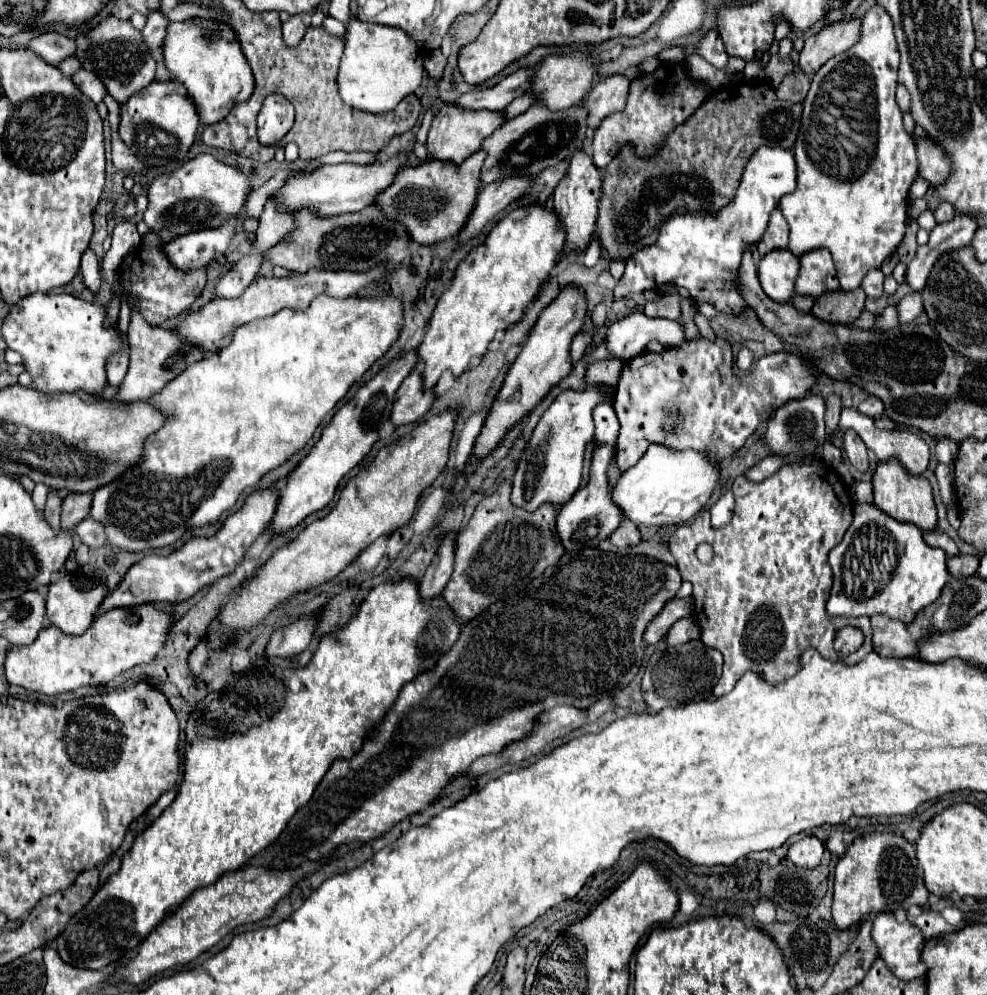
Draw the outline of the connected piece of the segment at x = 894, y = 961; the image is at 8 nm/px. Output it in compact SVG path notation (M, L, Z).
M878 913L872 927L872 937L878 945L880 957L900 979L916 979L926 975L922 963L924 935L910 921L898 921L894 913Z

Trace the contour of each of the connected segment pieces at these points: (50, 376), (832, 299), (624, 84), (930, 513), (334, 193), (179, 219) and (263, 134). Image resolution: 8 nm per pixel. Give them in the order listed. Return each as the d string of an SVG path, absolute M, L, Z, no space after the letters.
M34 293L10 307L2 325L2 335L6 345L24 357L34 387L46 393L96 397L106 383L104 359L120 349L118 329L104 329L104 317L102 303L86 303L68 293Z
M862 287L854 291L826 293L814 303L812 315L818 317L820 321L852 325L858 319L860 311L864 309L864 299L866 299L866 293L862 291Z
M608 75L594 83L590 93L582 101L590 109L588 127L596 129L606 115L622 111L628 99L628 89L630 81L624 75Z
M896 461L880 463L874 473L874 505L884 511L886 515L894 517L902 523L914 523L922 531L934 531L936 529L936 505L932 499L932 487L924 477L908 475L908 471Z
M394 155L384 163L370 163L370 165L356 165L356 163L340 163L340 165L326 165L316 169L314 173L294 173L288 183L274 195L280 199L280 207L290 209L310 209L318 211L320 215L340 215L340 213L354 213L362 211L364 207L372 205L376 197L386 191L396 179L396 175L404 169L408 157Z
M200 153L182 165L182 169L176 169L170 175L160 175L152 183L148 191L150 205L144 213L144 221L152 227L152 231L166 227L176 235L216 229L244 209L250 191L252 185L242 171L220 163L208 153Z
M272 93L266 97L257 117L257 135L262 145L280 141L294 123L294 106L284 96Z

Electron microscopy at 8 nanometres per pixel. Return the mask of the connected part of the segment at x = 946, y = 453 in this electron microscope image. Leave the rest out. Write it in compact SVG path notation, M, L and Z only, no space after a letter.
M938 439L936 441L936 457L942 463L952 465L956 455L958 455L958 443L956 441L950 441L950 439Z

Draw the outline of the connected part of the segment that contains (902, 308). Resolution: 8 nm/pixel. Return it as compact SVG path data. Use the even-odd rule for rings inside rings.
M908 293L908 295L900 297L900 299L894 303L894 307L896 307L896 311L898 311L900 323L914 321L914 319L920 315L920 311L922 311L922 303L920 303L920 301L922 301L920 293Z

